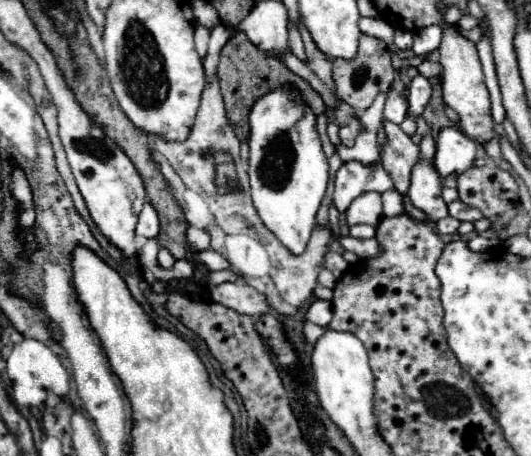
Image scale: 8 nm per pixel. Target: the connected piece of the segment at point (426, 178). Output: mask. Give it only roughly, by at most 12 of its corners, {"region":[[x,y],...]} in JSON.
{"region":[[435,137],[419,141],[419,161],[411,171],[409,199],[431,221],[449,215],[441,197]]}

